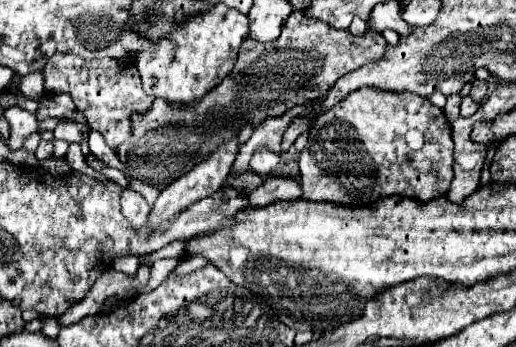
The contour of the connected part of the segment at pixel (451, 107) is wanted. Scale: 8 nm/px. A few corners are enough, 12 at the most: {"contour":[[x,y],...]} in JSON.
{"contour":[[448,96],[444,114],[450,122],[460,116],[460,96]]}

